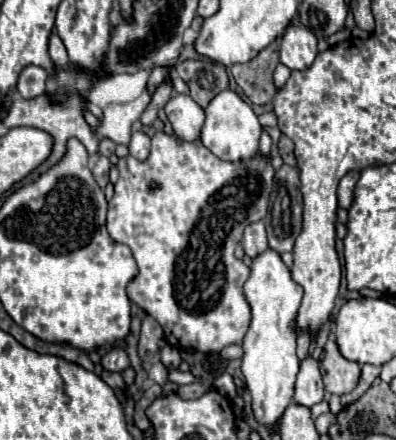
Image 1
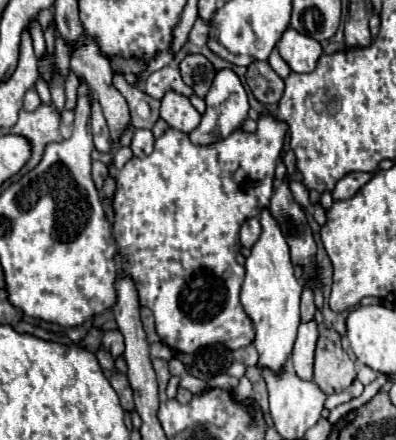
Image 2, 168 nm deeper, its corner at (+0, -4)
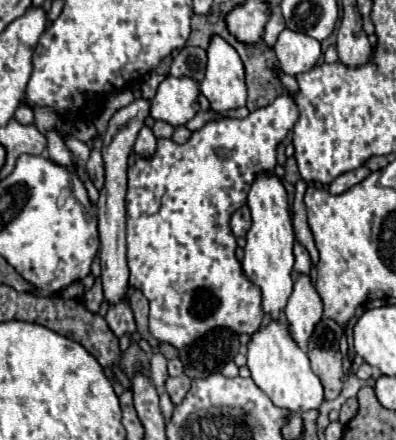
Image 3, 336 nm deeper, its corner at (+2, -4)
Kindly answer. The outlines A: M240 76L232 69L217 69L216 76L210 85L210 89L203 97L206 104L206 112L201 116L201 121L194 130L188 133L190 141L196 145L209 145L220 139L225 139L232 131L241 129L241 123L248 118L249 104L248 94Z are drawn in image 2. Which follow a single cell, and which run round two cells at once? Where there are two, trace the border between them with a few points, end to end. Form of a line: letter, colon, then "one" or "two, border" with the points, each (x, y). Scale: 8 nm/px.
A: one

